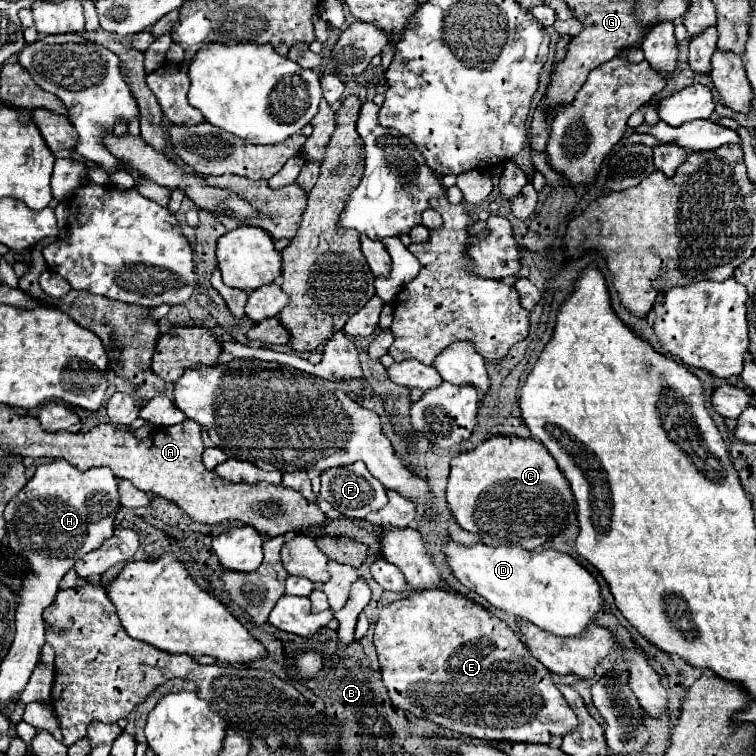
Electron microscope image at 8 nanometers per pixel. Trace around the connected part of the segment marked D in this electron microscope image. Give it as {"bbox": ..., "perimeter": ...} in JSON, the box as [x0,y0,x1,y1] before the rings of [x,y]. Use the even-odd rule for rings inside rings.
{"bbox":[445,540,603,636],"perimeter":[[[449,540],[445,554],[453,576],[469,590],[483,596],[491,606],[517,618],[529,620],[555,636],[581,636],[597,620],[603,606],[601,586],[573,556],[559,550],[529,552],[523,548],[491,548],[477,544],[463,548]]]}

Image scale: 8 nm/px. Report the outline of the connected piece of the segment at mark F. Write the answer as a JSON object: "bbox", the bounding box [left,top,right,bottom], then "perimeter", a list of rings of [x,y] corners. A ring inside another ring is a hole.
{"bbox":[319,462,387,518],"perimeter":[[[355,462],[341,468],[331,468],[321,474],[321,492],[319,496],[327,500],[335,510],[347,518],[365,518],[371,512],[377,512],[387,504],[387,492],[383,484],[367,470],[363,462]]]}

